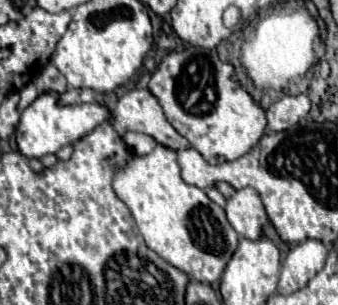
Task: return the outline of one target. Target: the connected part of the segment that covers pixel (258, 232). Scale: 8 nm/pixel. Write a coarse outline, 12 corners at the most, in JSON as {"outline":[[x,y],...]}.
{"outline":[[251,187],[229,197],[225,213],[233,229],[251,241],[269,221]]}

